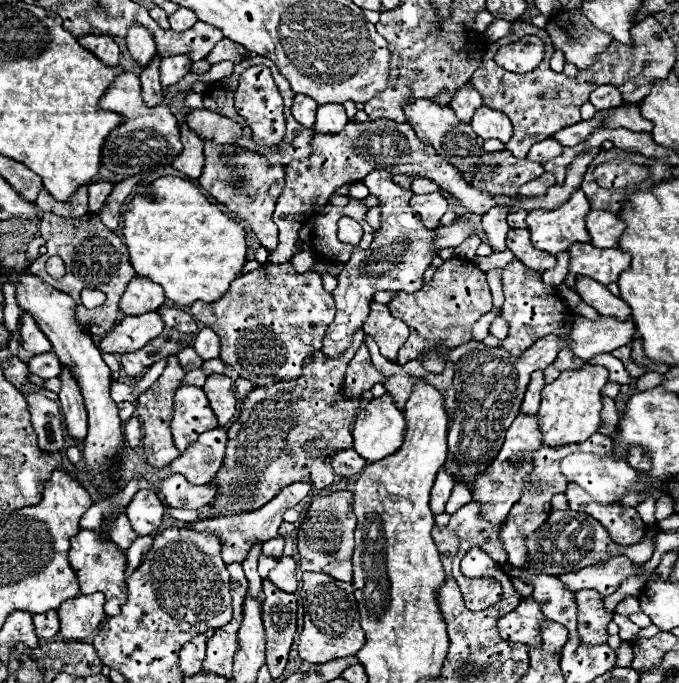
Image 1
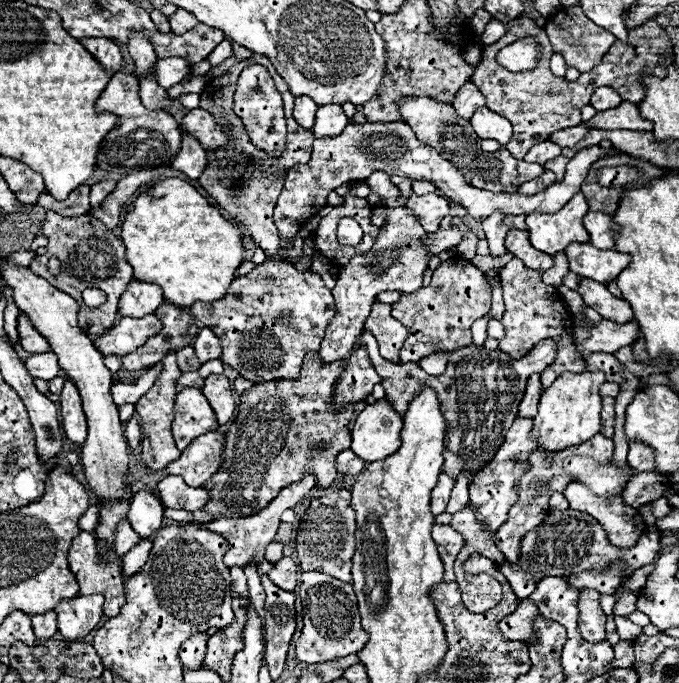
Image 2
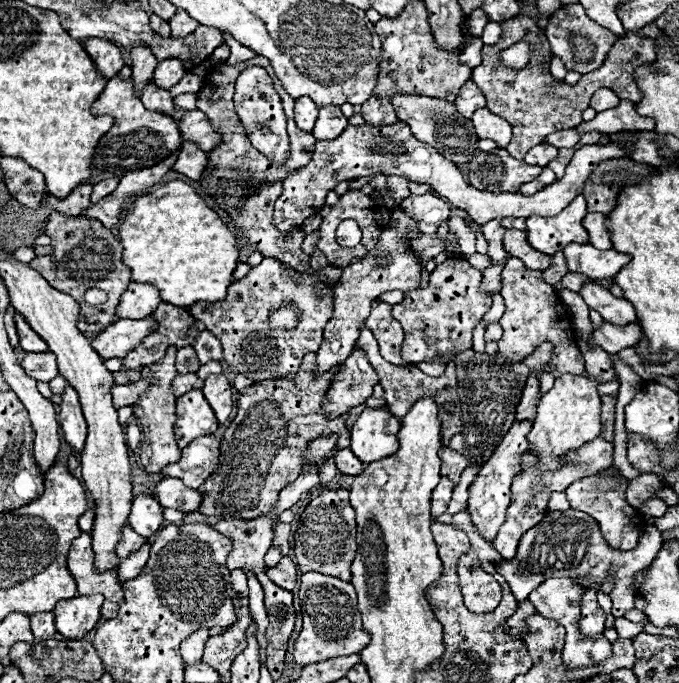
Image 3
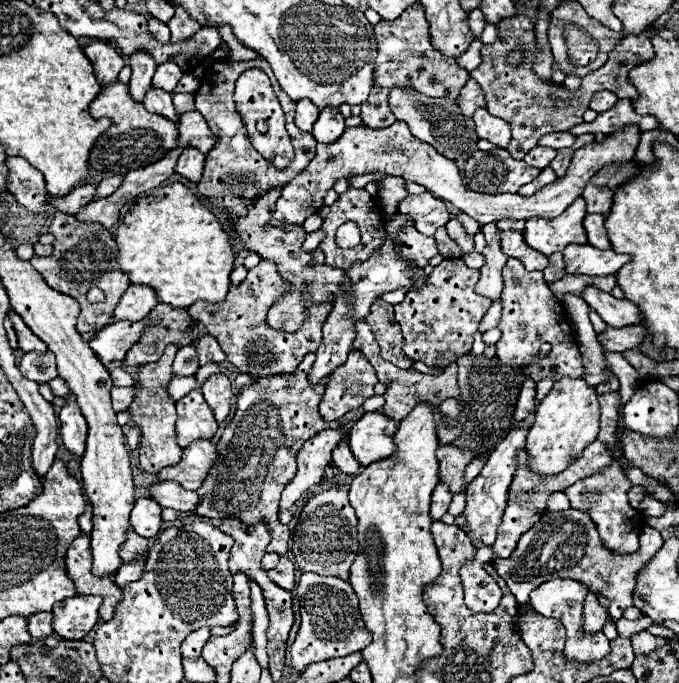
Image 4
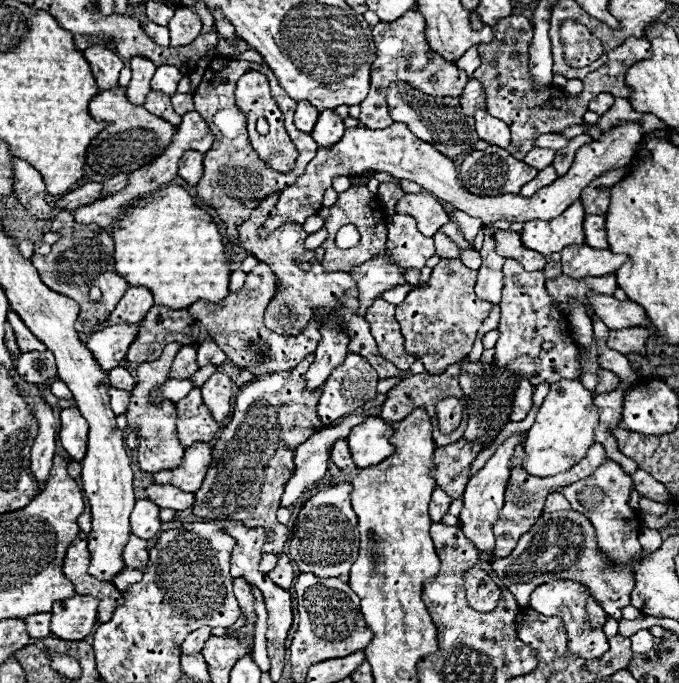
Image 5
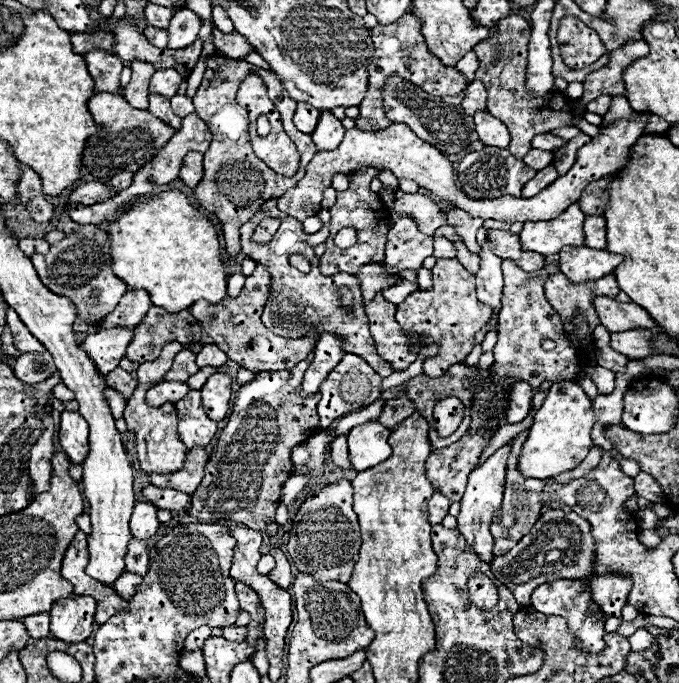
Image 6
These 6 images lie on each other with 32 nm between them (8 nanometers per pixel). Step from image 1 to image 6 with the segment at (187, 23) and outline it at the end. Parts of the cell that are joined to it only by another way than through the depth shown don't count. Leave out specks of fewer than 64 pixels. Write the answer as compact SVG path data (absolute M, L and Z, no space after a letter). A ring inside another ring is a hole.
M188 8L178 10L168 26L168 48L180 50L180 48L190 46L196 40L198 30L200 30L198 16L190 12Z

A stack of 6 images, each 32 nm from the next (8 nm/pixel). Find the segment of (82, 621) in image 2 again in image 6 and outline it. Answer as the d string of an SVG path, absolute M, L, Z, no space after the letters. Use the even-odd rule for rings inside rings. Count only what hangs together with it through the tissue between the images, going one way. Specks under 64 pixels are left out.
M72 596L56 600L50 610L50 634L68 644L84 642L94 632L94 598Z

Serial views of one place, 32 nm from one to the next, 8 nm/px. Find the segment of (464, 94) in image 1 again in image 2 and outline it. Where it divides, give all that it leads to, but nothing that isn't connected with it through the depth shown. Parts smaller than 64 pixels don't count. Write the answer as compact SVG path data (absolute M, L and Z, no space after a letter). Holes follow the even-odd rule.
M466 82L466 84L458 90L458 94L456 94L454 102L452 102L452 106L456 108L456 112L458 112L462 118L466 118L466 120L470 120L470 118L472 118L472 112L476 112L476 108L482 108L484 104L486 104L486 102L484 102L482 92L480 92L472 82Z

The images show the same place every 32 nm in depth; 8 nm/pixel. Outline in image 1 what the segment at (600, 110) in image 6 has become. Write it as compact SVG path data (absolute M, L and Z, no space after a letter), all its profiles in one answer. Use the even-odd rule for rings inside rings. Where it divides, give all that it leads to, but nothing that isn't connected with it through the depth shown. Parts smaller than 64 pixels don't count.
M598 86L590 94L590 102L594 104L596 110L608 110L608 108L618 108L624 100L614 86Z

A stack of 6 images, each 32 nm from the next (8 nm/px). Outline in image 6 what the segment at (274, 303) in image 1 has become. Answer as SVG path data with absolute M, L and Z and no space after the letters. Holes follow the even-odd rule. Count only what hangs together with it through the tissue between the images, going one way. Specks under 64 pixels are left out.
M256 266L254 274L246 278L246 284L240 292L238 298L224 298L220 304L212 306L208 300L198 300L190 306L192 316L196 316L206 334L212 338L212 342L228 354L230 360L236 360L240 366L252 370L254 374L258 372L274 372L274 370L288 370L296 366L300 360L304 360L316 346L316 340L312 336L300 338L300 340L288 340L282 336L276 336L270 332L262 320L262 308L266 304L266 298L270 294L270 276L264 266Z

